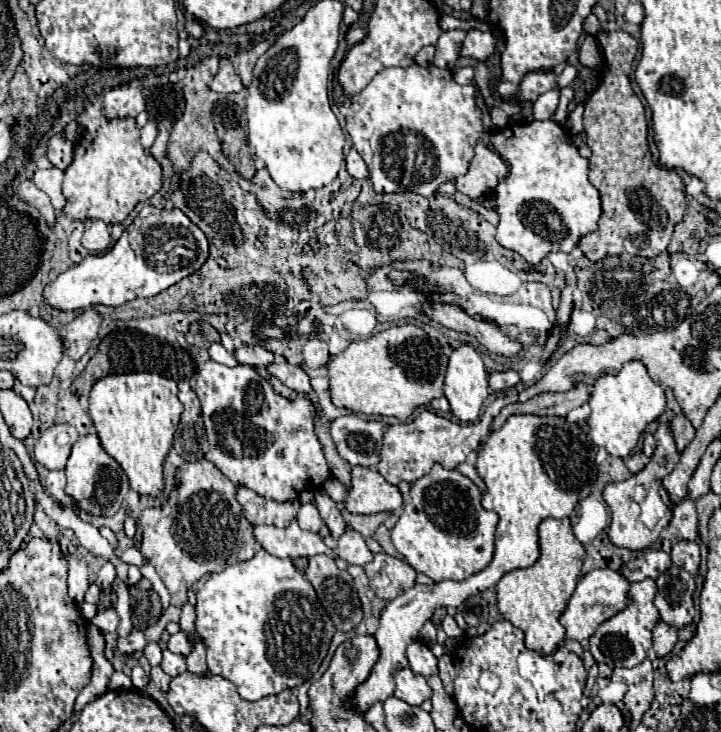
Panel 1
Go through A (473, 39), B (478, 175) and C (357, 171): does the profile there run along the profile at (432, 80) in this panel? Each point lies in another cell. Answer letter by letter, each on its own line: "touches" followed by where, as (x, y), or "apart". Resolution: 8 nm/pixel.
A: apart
B: touches (469, 162)
C: touches (363, 160)

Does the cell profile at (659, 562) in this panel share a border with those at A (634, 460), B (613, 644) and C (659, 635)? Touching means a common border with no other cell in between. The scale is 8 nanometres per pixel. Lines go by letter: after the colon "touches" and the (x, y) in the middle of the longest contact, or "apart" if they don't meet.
A: apart
B: touches (643, 579)
C: apart

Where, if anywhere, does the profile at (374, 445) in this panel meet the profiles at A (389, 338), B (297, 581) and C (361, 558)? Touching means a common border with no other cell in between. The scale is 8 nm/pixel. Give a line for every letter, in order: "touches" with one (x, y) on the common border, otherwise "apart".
A: touches (364, 415)
B: apart
C: apart

